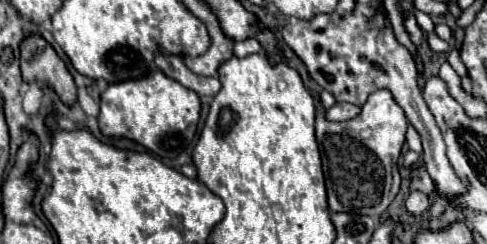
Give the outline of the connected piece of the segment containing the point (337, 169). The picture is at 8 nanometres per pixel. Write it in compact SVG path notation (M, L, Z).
M386 89L372 93L368 101L362 105L360 115L342 123L326 119L326 109L318 93L314 93L314 101L318 105L316 137L320 139L322 149L328 157L330 179L334 183L340 203L350 213L378 219L390 207L390 203L400 191L398 159L408 125L404 111L396 105L390 91Z

